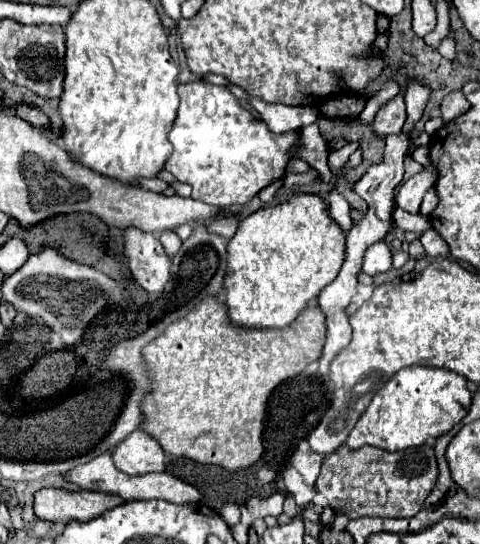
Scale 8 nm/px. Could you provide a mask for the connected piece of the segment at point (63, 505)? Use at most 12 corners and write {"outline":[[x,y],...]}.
{"outline":[[63,489],[35,493],[35,515],[69,523],[121,505],[117,495]]}

